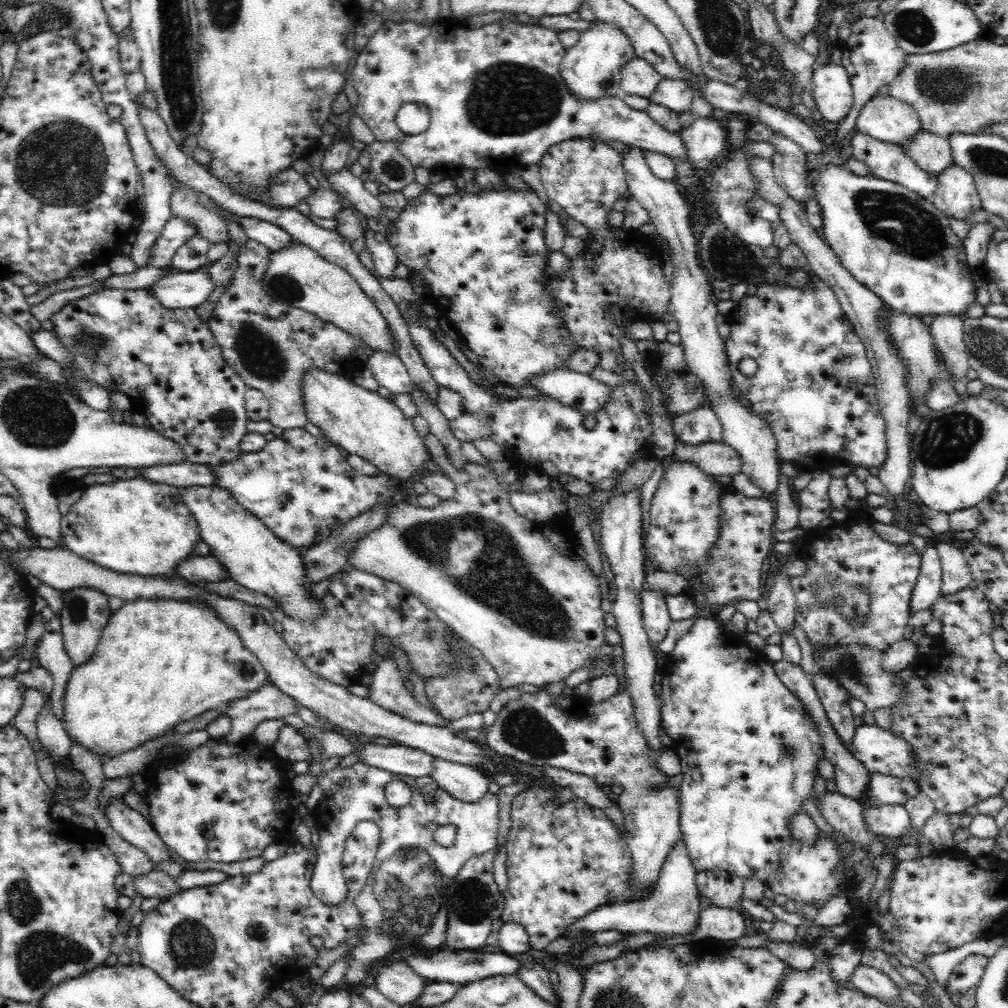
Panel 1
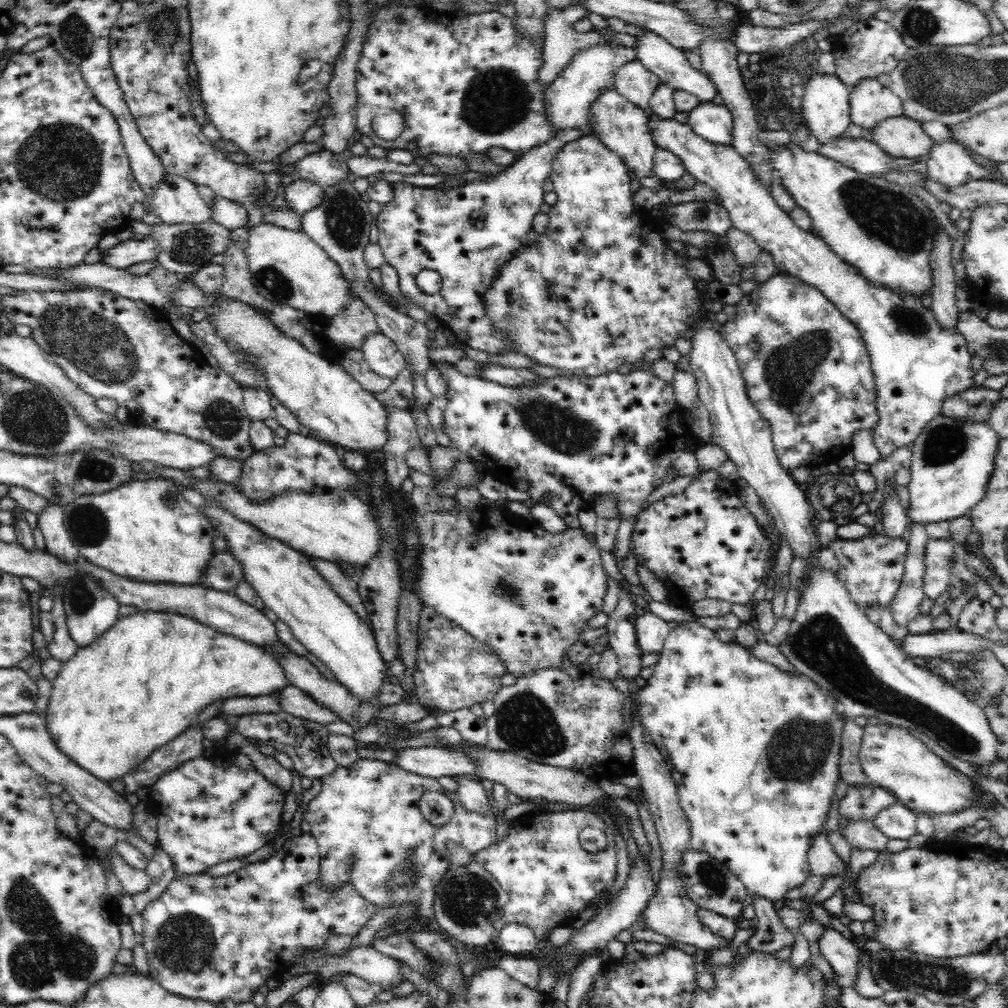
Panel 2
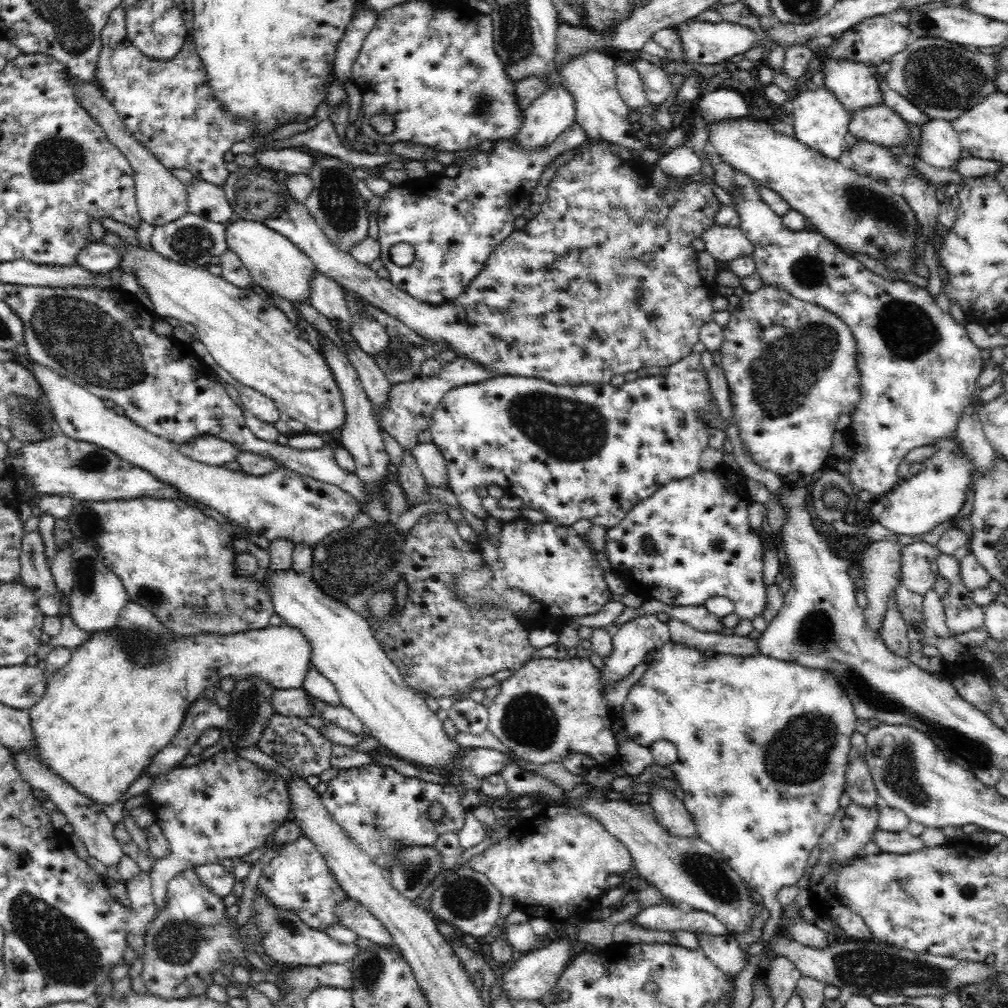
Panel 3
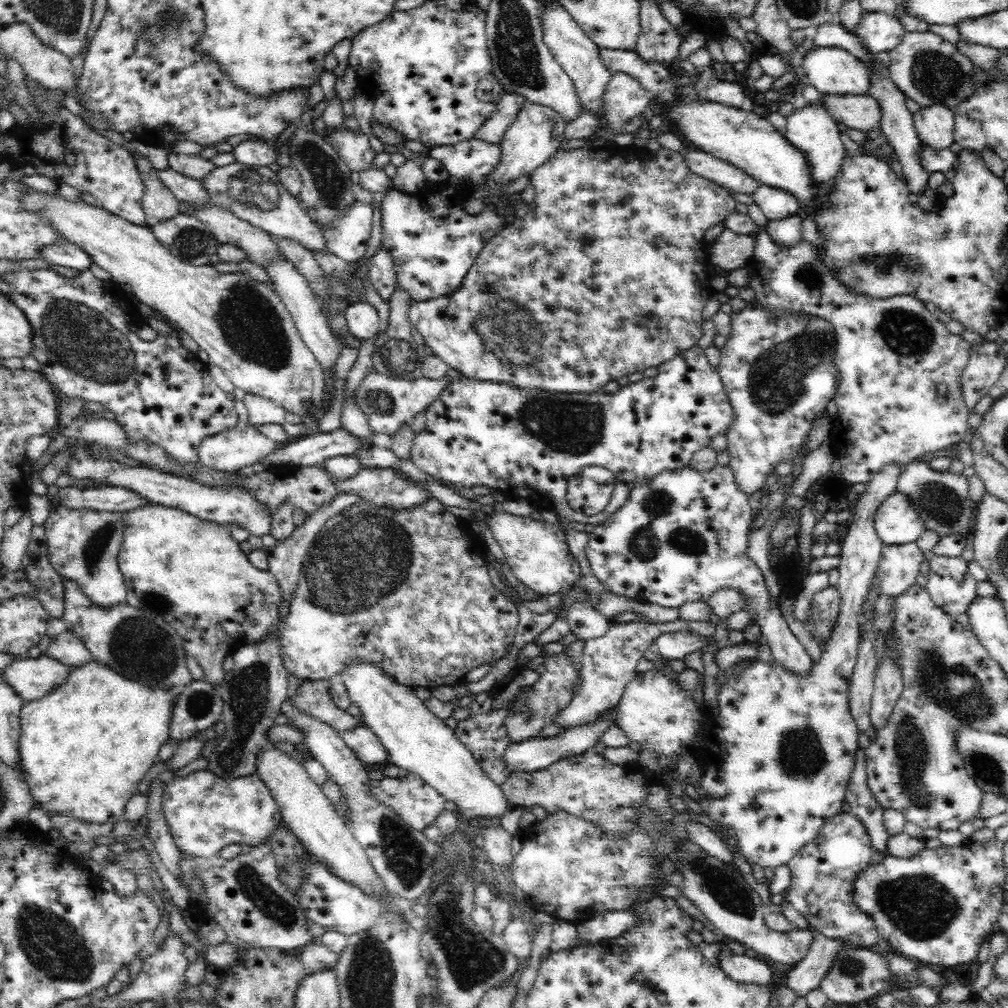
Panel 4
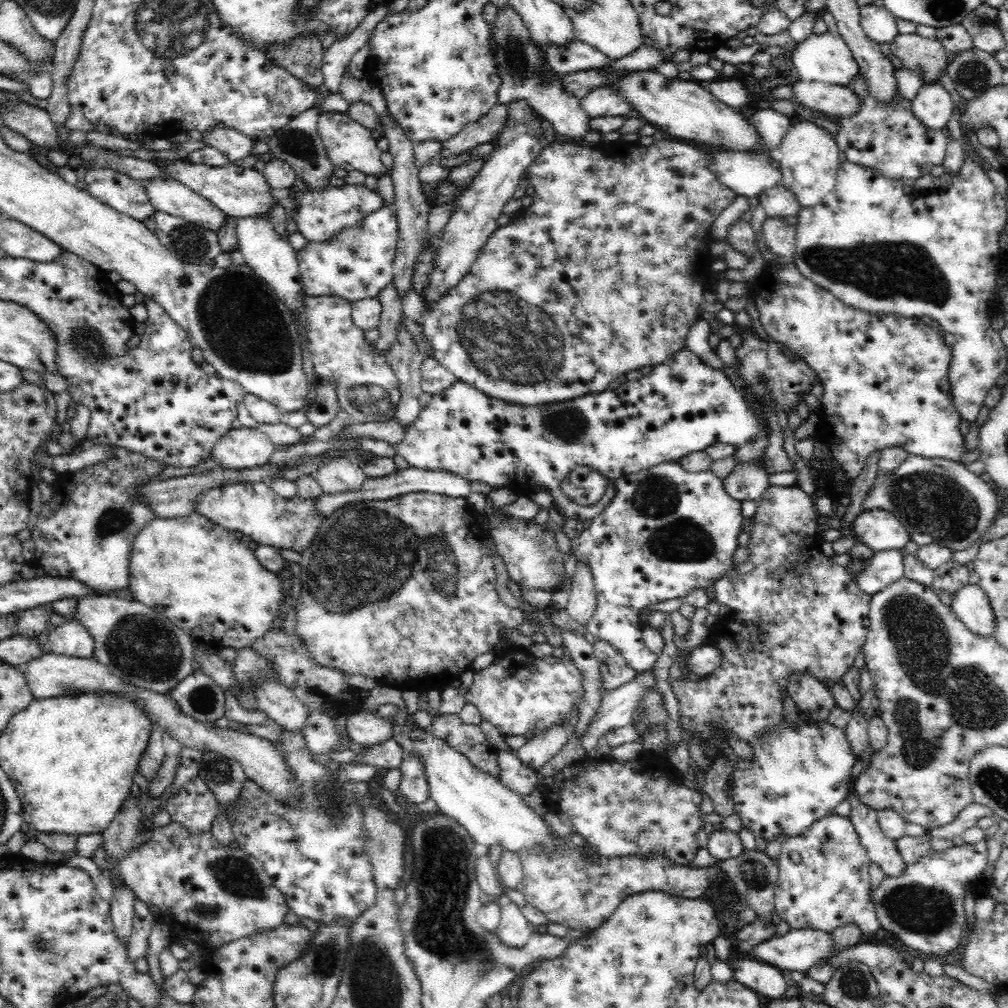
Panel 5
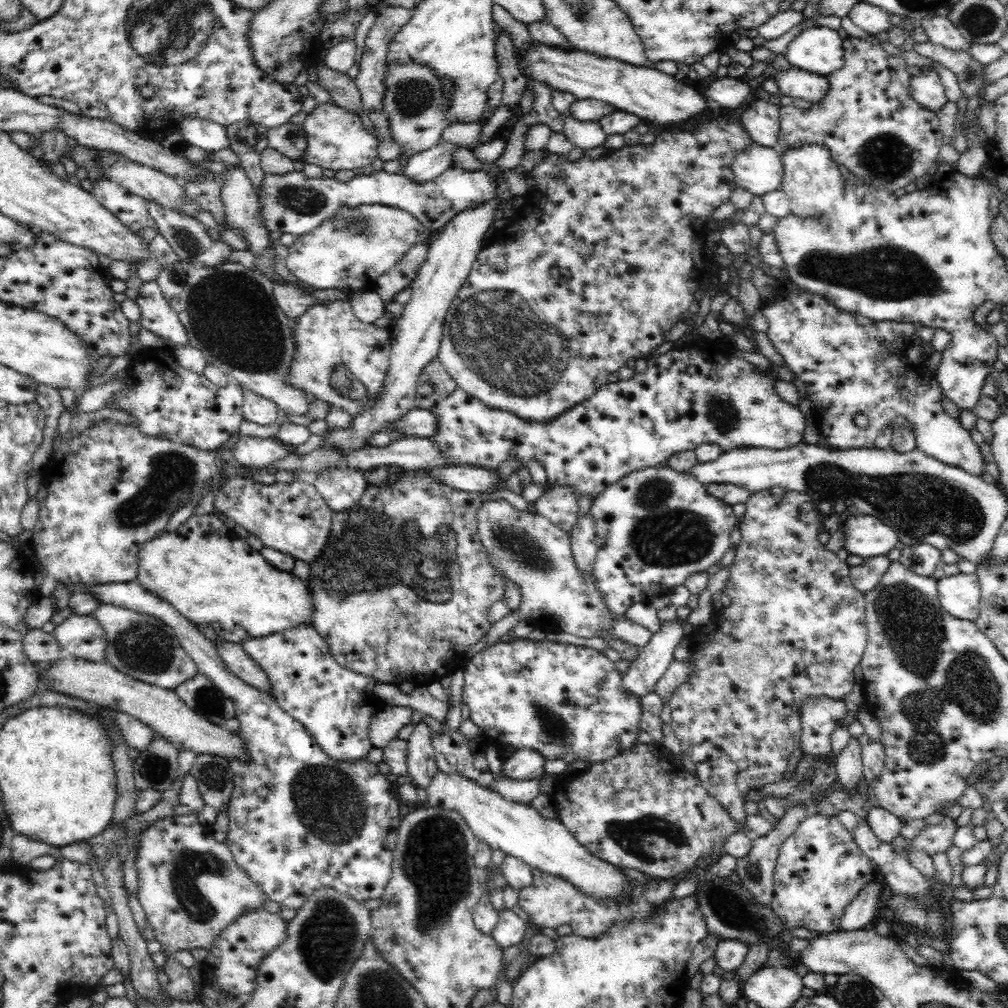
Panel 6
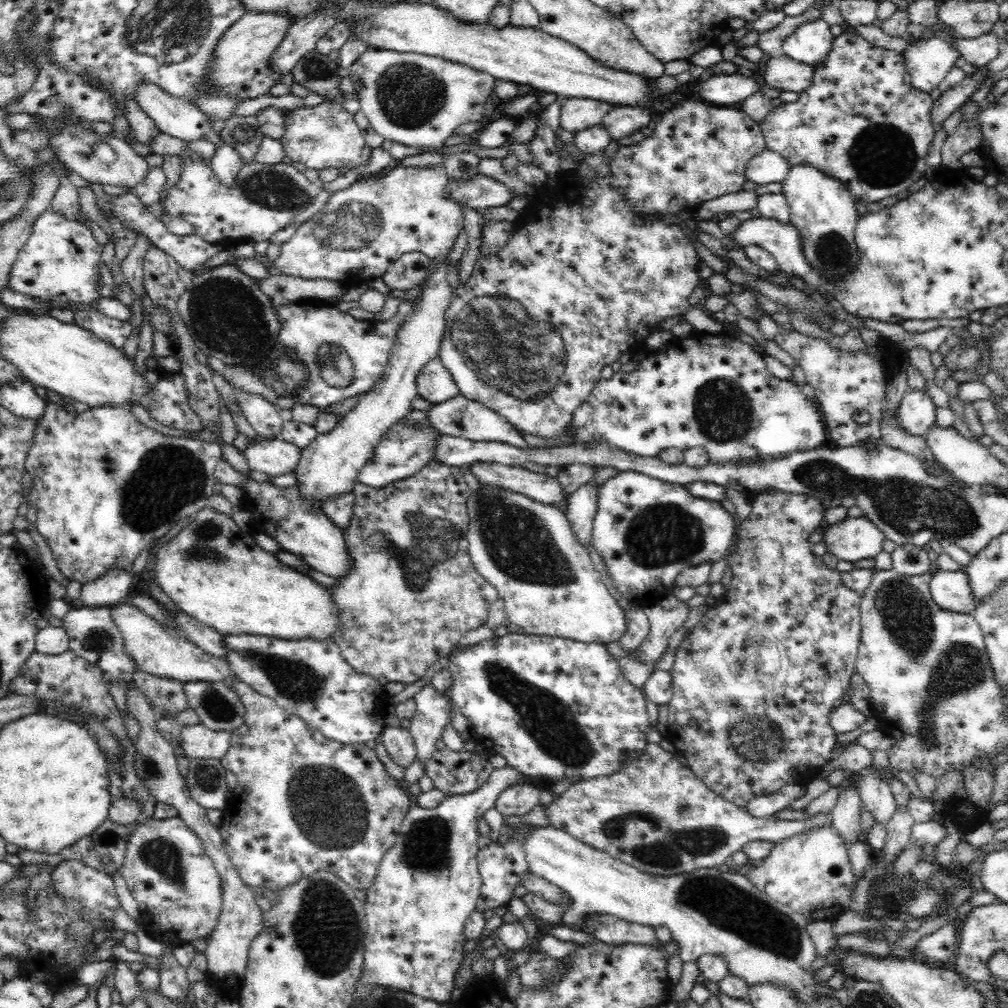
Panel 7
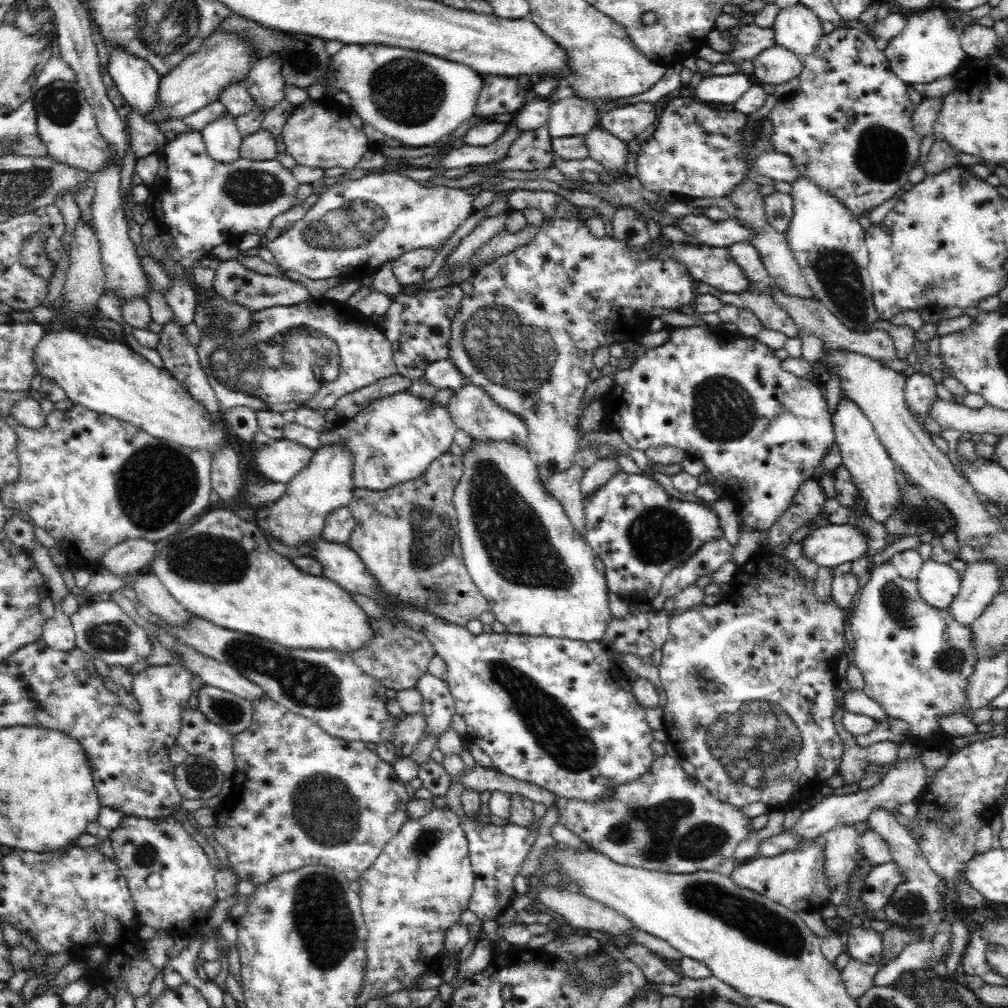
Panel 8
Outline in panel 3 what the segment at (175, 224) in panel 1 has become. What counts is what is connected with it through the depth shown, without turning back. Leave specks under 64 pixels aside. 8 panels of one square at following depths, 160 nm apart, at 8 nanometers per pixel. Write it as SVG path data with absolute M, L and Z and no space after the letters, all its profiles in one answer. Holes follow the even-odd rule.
M88 242L76 252L74 263L92 273L106 273L117 268L120 262L120 251L104 243Z

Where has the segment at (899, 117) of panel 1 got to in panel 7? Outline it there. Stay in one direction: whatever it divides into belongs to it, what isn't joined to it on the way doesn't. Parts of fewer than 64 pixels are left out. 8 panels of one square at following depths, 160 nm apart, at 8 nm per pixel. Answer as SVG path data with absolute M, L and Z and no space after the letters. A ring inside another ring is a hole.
M821 19L802 23L784 40L783 54L814 67L830 50L833 36L829 27Z

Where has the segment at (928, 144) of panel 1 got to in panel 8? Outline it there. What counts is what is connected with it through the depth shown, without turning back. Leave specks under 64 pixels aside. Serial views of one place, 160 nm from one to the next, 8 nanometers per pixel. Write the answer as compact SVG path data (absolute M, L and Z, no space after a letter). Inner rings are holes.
M770 46L751 61L753 77L760 84L784 84L799 76L803 70L800 58L784 46Z

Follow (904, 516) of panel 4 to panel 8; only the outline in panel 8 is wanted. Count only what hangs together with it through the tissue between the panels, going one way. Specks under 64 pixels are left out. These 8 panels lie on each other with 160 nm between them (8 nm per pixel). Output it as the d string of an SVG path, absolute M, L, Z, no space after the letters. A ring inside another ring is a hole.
M822 523L821 527L814 528L808 536L800 540L802 544L802 555L814 562L818 567L828 567L834 569L844 562L852 562L864 556L868 550L867 536L850 524L836 525Z

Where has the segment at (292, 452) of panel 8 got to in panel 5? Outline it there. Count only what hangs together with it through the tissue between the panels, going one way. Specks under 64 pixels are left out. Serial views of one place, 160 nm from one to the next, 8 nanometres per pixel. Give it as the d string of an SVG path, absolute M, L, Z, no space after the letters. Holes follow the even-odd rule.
M241 427L227 432L211 452L219 466L243 470L269 462L278 449L271 438L257 428Z

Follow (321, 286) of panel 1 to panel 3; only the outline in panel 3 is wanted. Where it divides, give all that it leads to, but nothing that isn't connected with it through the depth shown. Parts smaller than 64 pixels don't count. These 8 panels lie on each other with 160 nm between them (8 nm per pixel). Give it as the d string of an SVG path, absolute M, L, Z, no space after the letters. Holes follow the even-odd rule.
M236 217L224 223L226 246L247 266L253 284L258 284L279 301L284 299L299 303L309 302L308 282L317 272L312 261L296 245L261 222Z

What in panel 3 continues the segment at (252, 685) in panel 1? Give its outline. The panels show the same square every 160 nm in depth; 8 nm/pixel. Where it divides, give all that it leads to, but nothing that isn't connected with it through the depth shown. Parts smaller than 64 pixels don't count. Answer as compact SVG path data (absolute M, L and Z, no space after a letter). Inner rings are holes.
M286 623L228 636L200 633L191 637L174 635L172 641L160 637L160 641L168 658L155 665L142 666L132 665L128 645L112 633L93 636L73 650L66 666L51 674L42 698L28 710L36 758L102 808L123 803L122 797L130 785L140 778L156 754L170 744L182 724L188 704L201 696L204 688L214 686L226 676L235 681L257 676L271 681L276 689L300 688L313 665L311 642L301 630Z

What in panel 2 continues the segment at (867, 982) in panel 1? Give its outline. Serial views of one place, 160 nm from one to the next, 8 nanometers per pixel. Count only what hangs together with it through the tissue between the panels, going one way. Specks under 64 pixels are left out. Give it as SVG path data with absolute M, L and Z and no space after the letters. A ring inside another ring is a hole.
M828 928L818 938L818 948L820 955L829 963L829 967L837 976L846 976L856 981L861 954L858 943L844 937L836 929Z

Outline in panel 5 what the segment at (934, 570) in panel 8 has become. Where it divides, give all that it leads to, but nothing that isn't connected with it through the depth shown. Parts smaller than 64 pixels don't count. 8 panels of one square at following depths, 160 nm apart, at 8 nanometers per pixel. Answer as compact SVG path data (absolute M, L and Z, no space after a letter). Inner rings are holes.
M968 582L956 588L951 594L950 608L974 634L991 636L992 630L996 630L990 601L978 583Z

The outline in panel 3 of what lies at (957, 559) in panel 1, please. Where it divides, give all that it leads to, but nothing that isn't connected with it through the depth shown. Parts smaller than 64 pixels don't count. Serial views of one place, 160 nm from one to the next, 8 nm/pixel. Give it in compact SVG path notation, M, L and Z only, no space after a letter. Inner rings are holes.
M916 540L900 550L900 568L898 580L914 594L922 595L938 577L932 565L932 557L937 553L935 548Z

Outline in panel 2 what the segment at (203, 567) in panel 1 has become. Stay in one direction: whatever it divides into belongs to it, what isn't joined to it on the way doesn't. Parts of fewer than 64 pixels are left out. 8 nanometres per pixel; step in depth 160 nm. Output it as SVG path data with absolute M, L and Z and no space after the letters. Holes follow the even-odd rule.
M229 551L216 553L203 572L203 586L219 591L233 592L244 578L242 565Z

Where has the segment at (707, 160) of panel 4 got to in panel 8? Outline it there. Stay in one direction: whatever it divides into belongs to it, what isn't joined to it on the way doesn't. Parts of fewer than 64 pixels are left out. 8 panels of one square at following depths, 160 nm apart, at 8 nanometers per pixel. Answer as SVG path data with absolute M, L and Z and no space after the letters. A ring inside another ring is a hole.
M776 150L763 154L753 164L755 164L757 172L768 177L772 183L782 181L791 183L799 177L799 170L792 158Z

